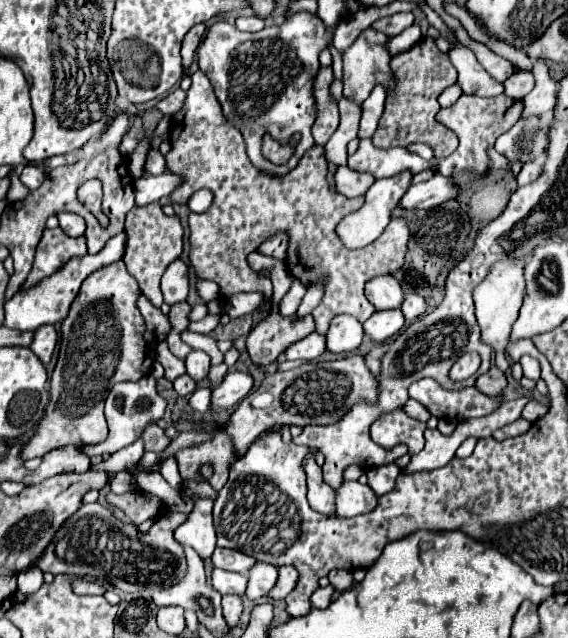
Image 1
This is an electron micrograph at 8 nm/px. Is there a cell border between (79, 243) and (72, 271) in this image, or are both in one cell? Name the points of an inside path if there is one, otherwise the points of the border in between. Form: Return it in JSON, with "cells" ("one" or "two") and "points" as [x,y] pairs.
{"cells":"two","points":[[23,289],[33,287],[44,277],[53,275],[72,257],[83,255],[87,252]]}

